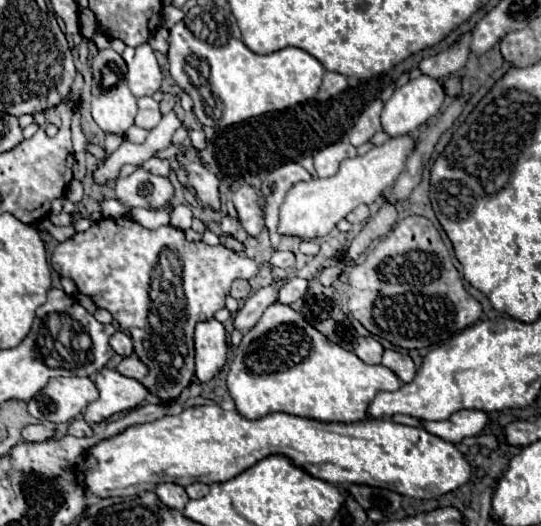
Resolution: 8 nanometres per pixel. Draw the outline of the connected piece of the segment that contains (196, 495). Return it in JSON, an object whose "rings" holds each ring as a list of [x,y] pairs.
{"rings":[[[193,483],[193,485],[187,485],[185,491],[187,491],[189,499],[201,499],[201,497],[205,497],[209,493],[209,485],[205,485],[205,483]]]}

